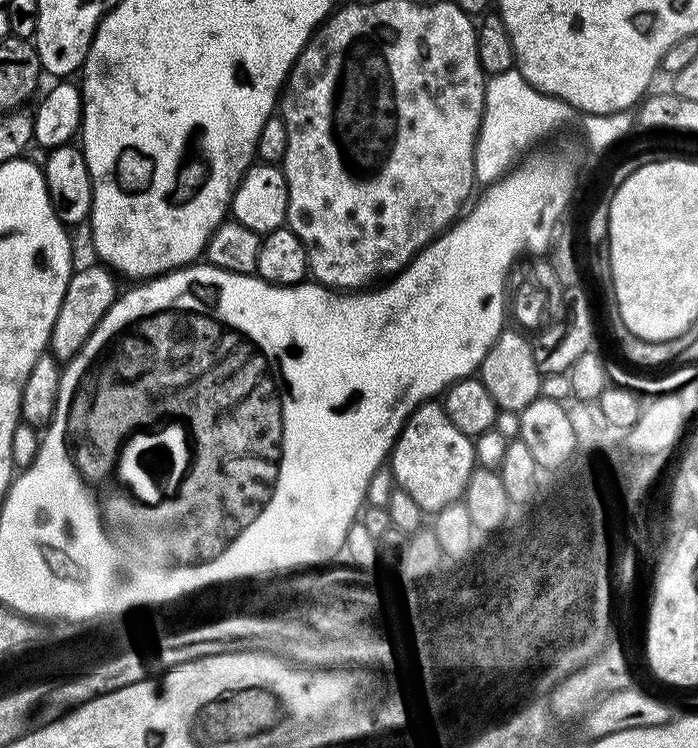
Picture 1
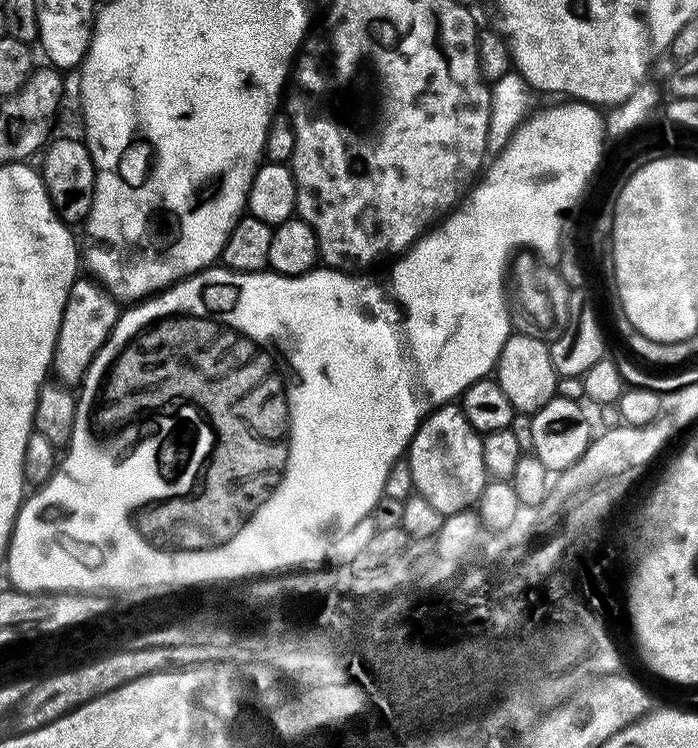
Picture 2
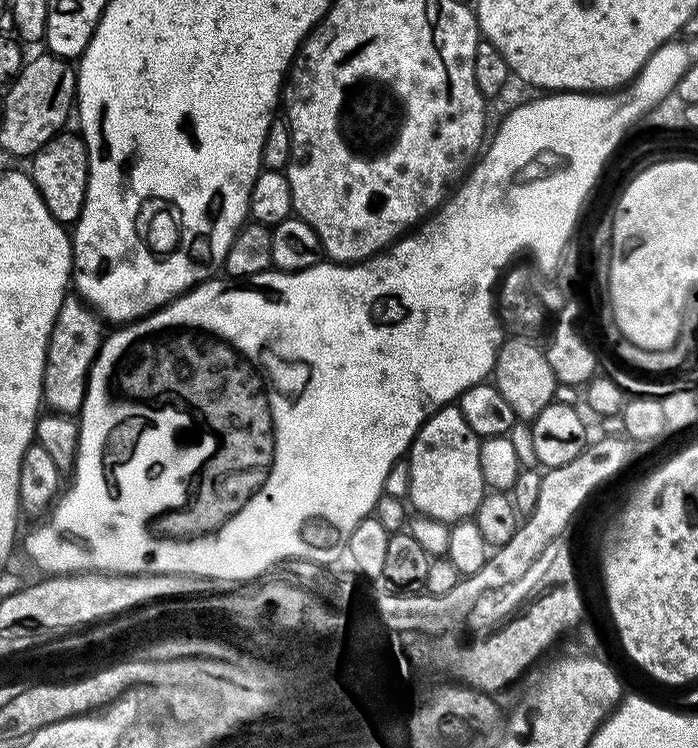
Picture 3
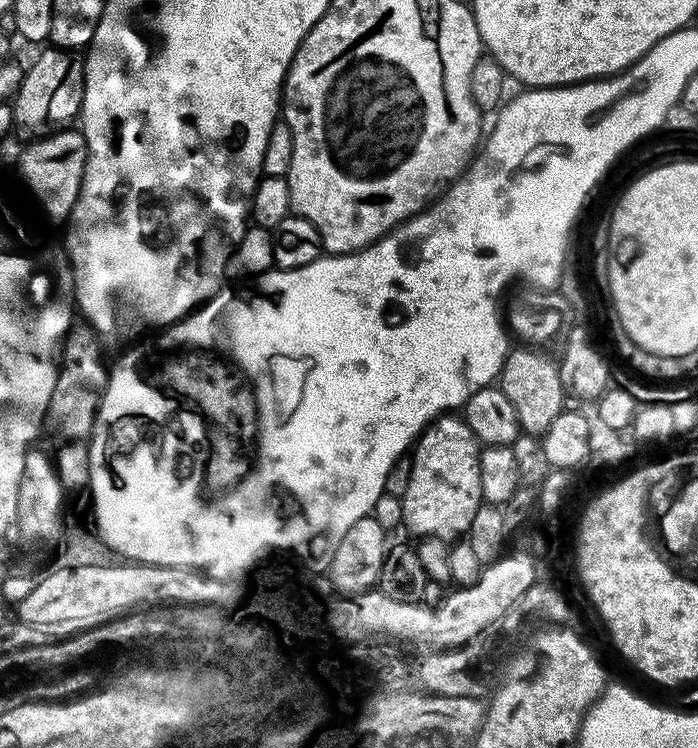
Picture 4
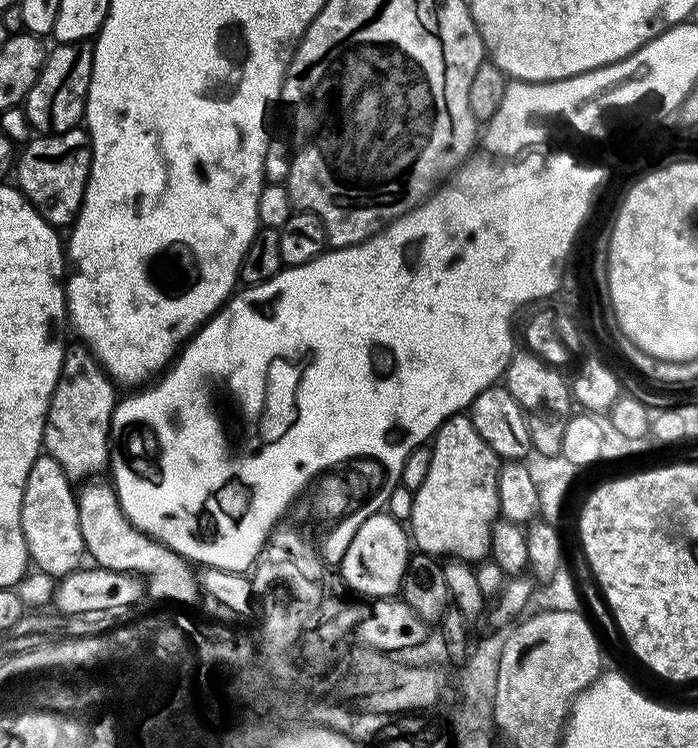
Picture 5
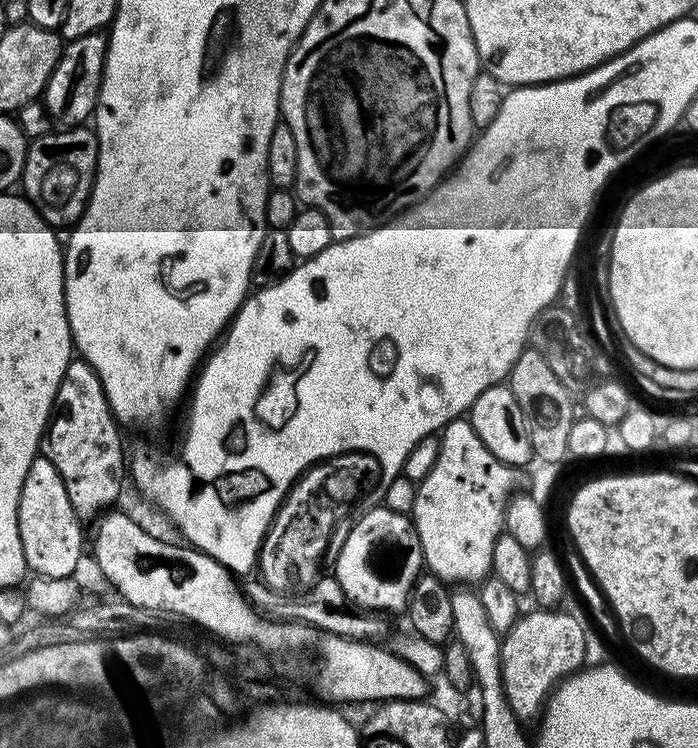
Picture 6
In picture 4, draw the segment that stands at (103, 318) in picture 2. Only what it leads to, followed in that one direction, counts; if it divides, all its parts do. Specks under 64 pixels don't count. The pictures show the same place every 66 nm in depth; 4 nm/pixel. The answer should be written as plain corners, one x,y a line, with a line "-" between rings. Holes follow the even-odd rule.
86,322
73,323
62,341
54,394
50,394
46,420
49,425
52,423
58,435
64,436
65,441
87,441
96,427
96,411
100,405
100,396
104,393
104,385
108,382
106,364
104,368
100,361
100,344
101,337

